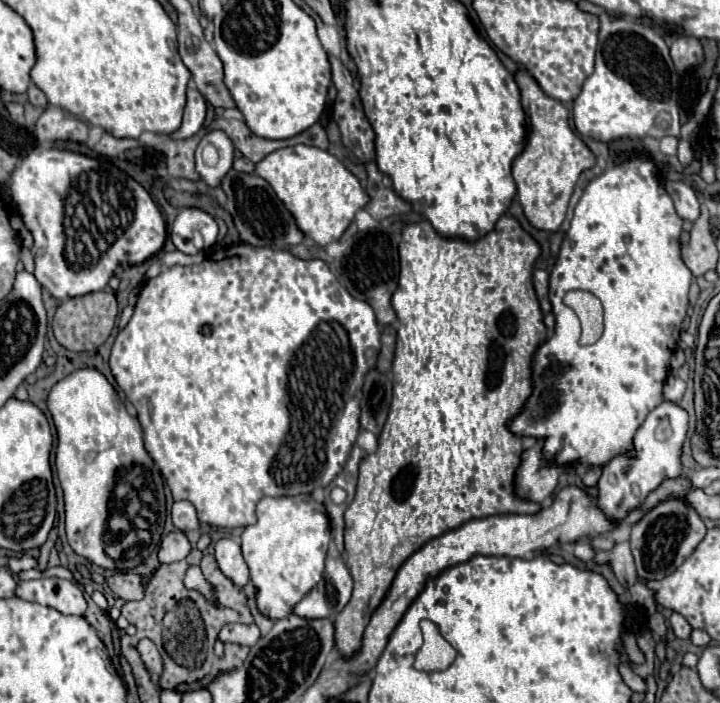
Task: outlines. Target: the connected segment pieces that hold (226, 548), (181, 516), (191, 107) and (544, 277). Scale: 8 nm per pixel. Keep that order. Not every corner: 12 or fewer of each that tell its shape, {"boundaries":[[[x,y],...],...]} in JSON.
{"boundaries":[[[237,541],[215,543],[219,569],[235,585],[249,581],[249,567]],[[175,501],[173,525],[185,533],[199,527],[195,507]],[[187,89],[183,123],[169,137],[193,137],[205,121],[205,99]],[[537,269],[533,273],[537,299],[543,313],[551,311],[549,273]]]}

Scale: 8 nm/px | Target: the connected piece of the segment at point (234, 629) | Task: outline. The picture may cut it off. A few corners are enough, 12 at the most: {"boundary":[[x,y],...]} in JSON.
{"boundary":[[227,623],[223,643],[253,645],[259,639],[257,625]]}

